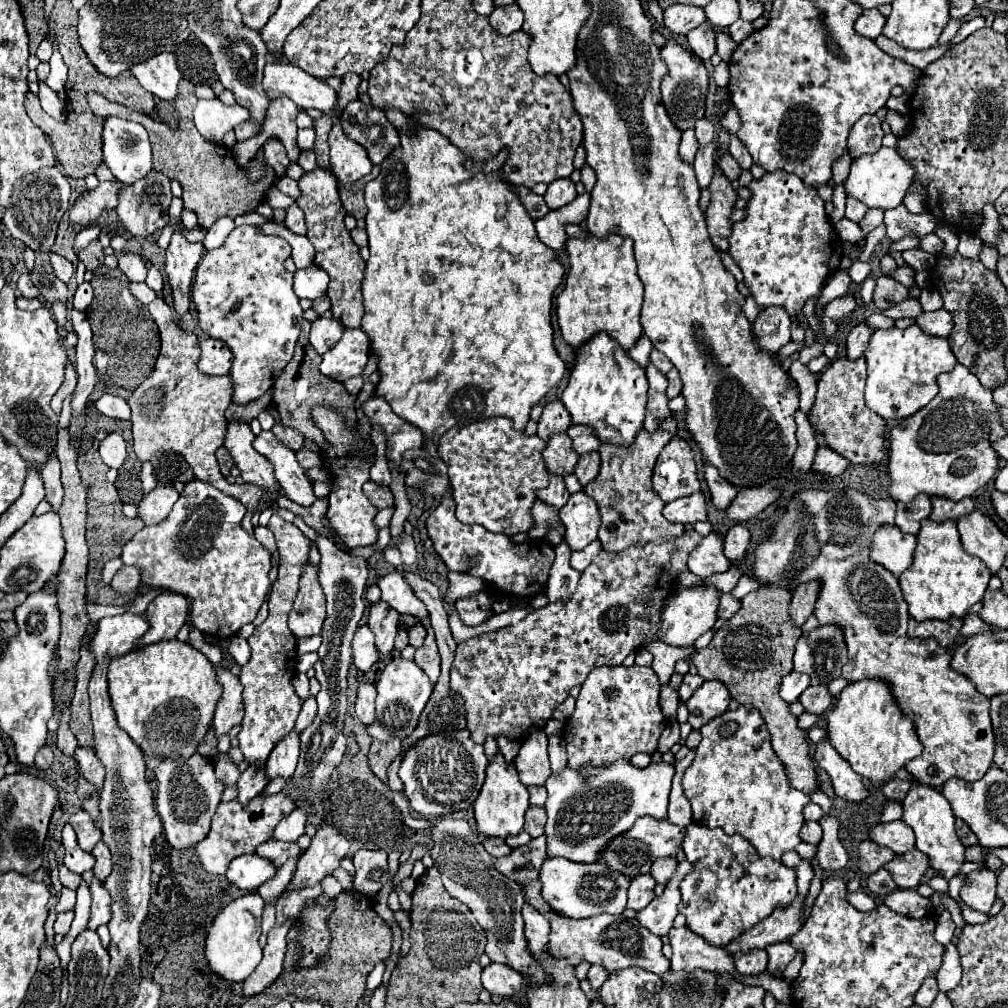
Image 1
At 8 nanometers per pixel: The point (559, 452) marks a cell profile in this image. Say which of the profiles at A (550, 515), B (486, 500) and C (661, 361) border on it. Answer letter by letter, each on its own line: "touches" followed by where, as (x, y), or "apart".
A: apart
B: touches (544, 460)
C: apart

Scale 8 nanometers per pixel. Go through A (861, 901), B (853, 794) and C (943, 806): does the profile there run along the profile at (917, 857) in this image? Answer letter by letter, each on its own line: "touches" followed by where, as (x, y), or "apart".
A: apart
B: apart
C: touches (924, 853)

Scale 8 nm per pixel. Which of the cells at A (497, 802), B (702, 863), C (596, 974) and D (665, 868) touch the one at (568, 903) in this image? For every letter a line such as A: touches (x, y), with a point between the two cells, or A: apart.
A: apart
B: apart
C: apart
D: apart

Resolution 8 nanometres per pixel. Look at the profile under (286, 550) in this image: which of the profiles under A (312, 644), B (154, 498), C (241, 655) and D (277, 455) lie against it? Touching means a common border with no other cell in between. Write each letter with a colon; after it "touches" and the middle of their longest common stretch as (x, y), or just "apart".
A: touches (296, 646)
B: apart
C: touches (250, 652)
D: apart

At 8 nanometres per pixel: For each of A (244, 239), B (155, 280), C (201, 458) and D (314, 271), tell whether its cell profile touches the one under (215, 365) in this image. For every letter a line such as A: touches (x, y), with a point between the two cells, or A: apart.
A: touches (228, 347)
B: apart
C: touches (201, 371)
D: apart

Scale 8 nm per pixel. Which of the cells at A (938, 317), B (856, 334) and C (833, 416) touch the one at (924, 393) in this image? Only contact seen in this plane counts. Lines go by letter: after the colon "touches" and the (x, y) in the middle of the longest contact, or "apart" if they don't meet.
A: touches (928, 334)
B: touches (868, 343)
C: touches (864, 396)

